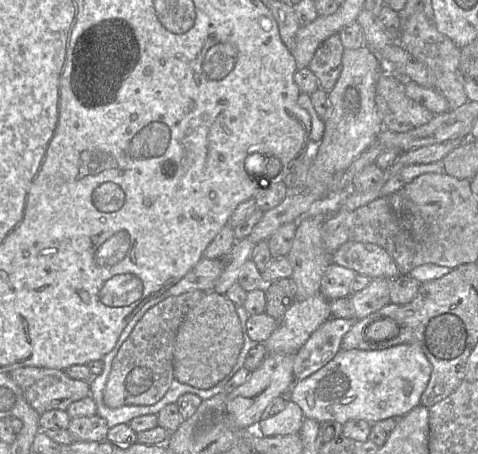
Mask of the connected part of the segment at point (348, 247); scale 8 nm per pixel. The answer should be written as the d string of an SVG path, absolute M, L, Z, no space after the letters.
M349 240L331 255L331 261L369 279L393 279L400 275L393 257L382 247L372 243Z

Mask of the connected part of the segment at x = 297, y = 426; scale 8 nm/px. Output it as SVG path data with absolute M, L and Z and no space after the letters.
M293 401L275 415L265 415L257 424L256 432L262 436L299 433L304 420L302 409Z

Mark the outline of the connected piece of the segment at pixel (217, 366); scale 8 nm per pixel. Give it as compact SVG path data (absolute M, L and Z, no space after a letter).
M212 289L189 310L178 329L173 351L174 378L198 389L212 388L232 370L243 344L235 305Z

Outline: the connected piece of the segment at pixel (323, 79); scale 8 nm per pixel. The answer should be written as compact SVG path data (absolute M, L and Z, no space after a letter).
M339 33L329 36L315 51L308 68L314 73L319 87L326 92L333 88L342 70L342 45Z

